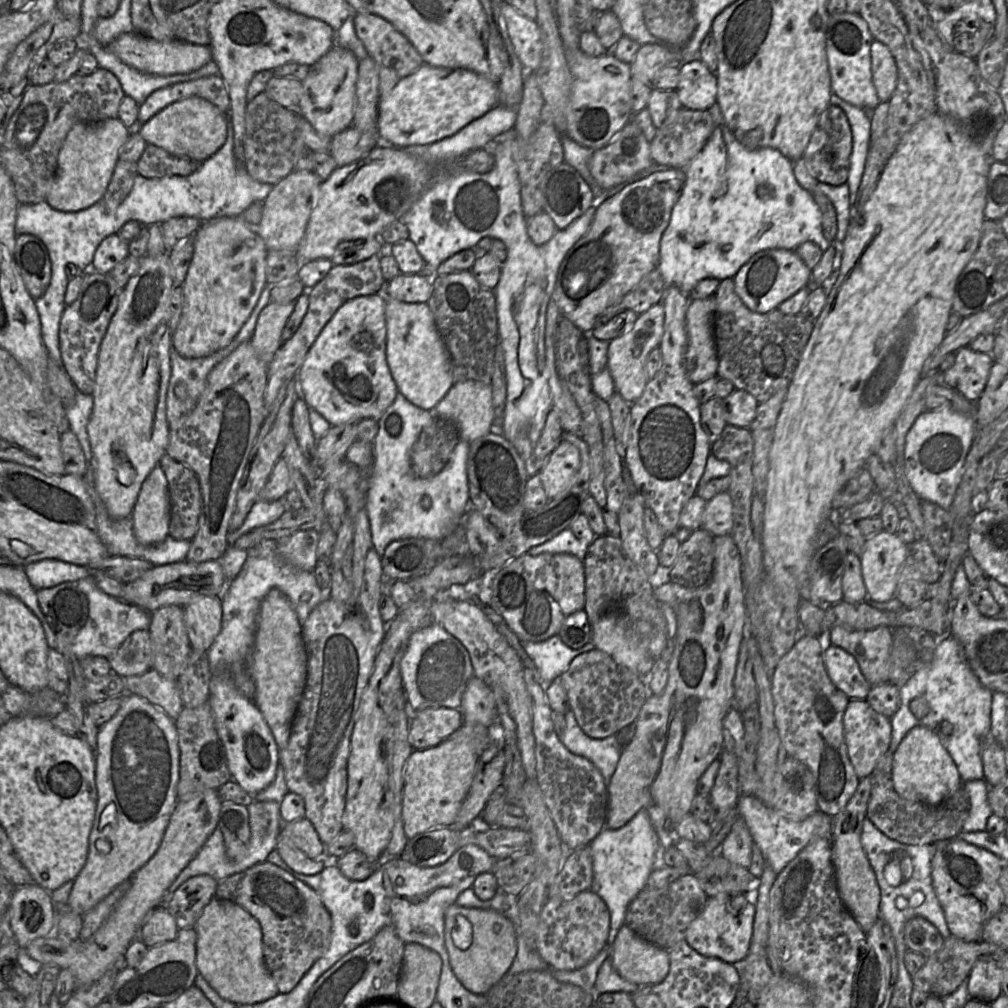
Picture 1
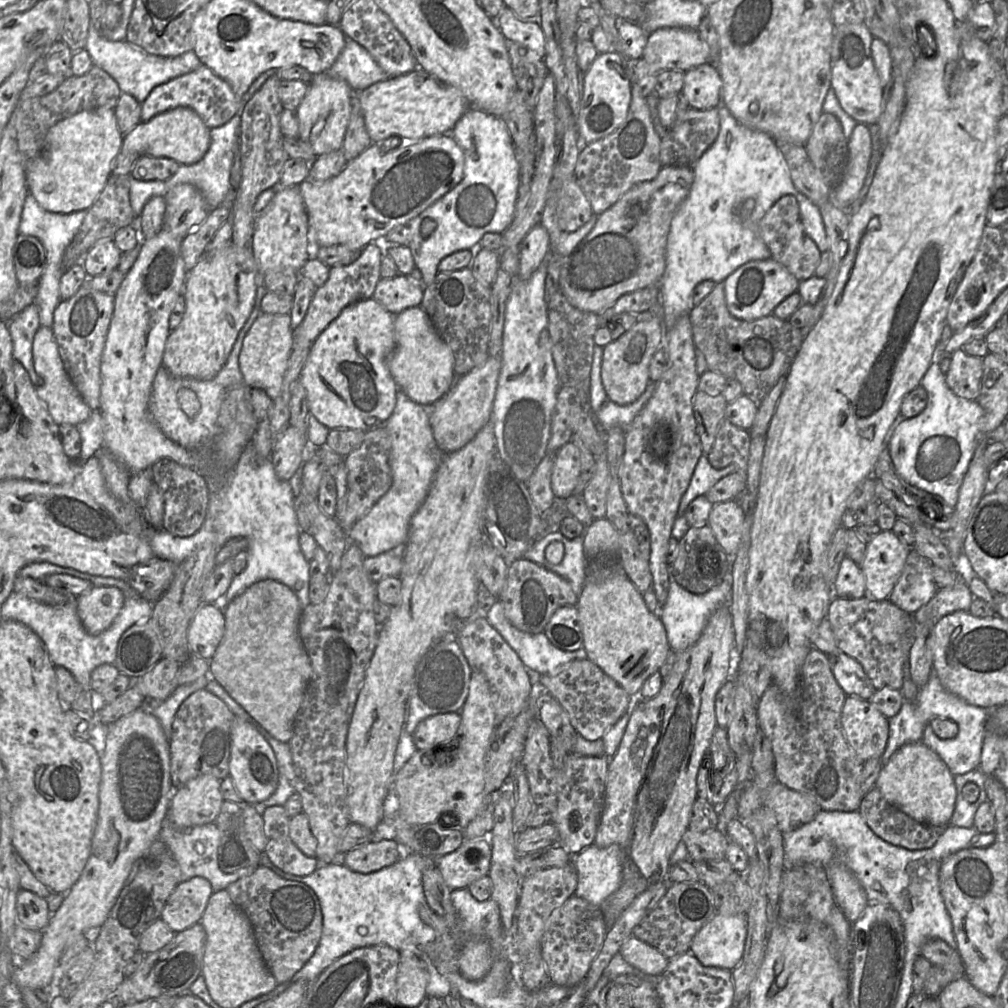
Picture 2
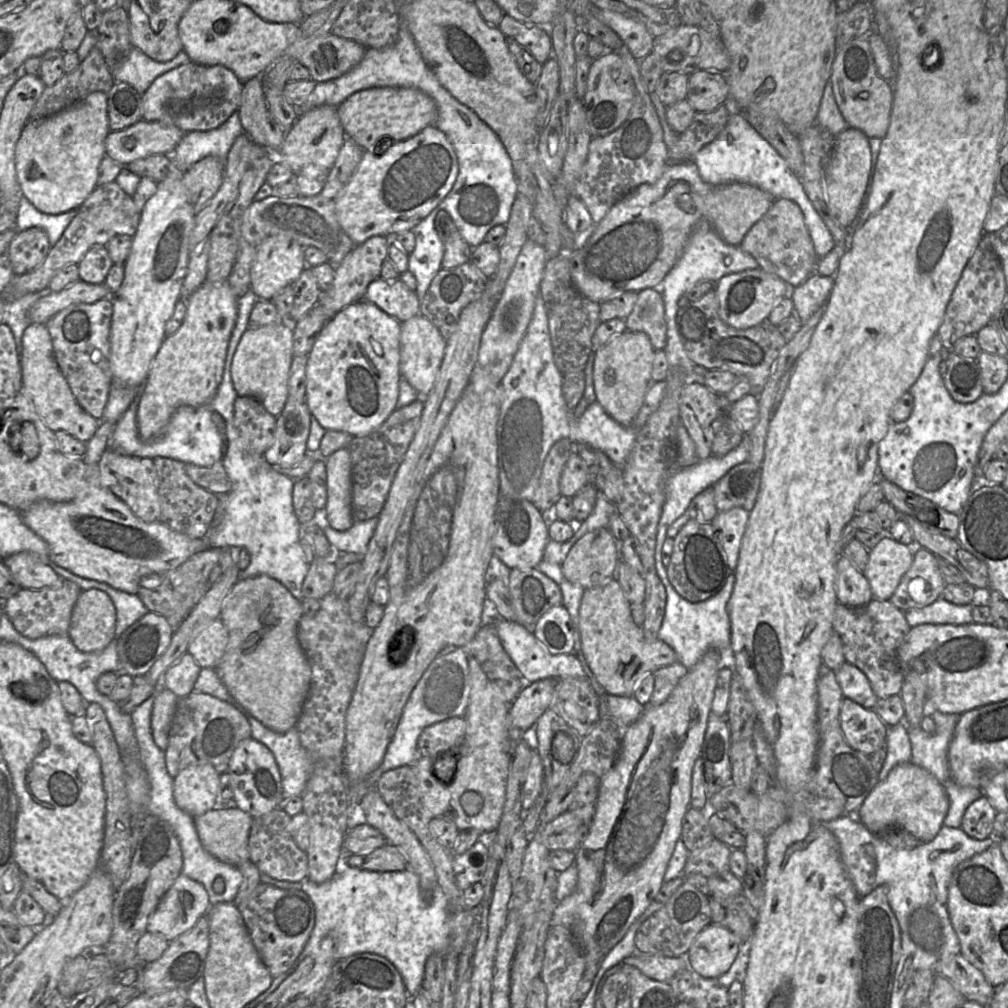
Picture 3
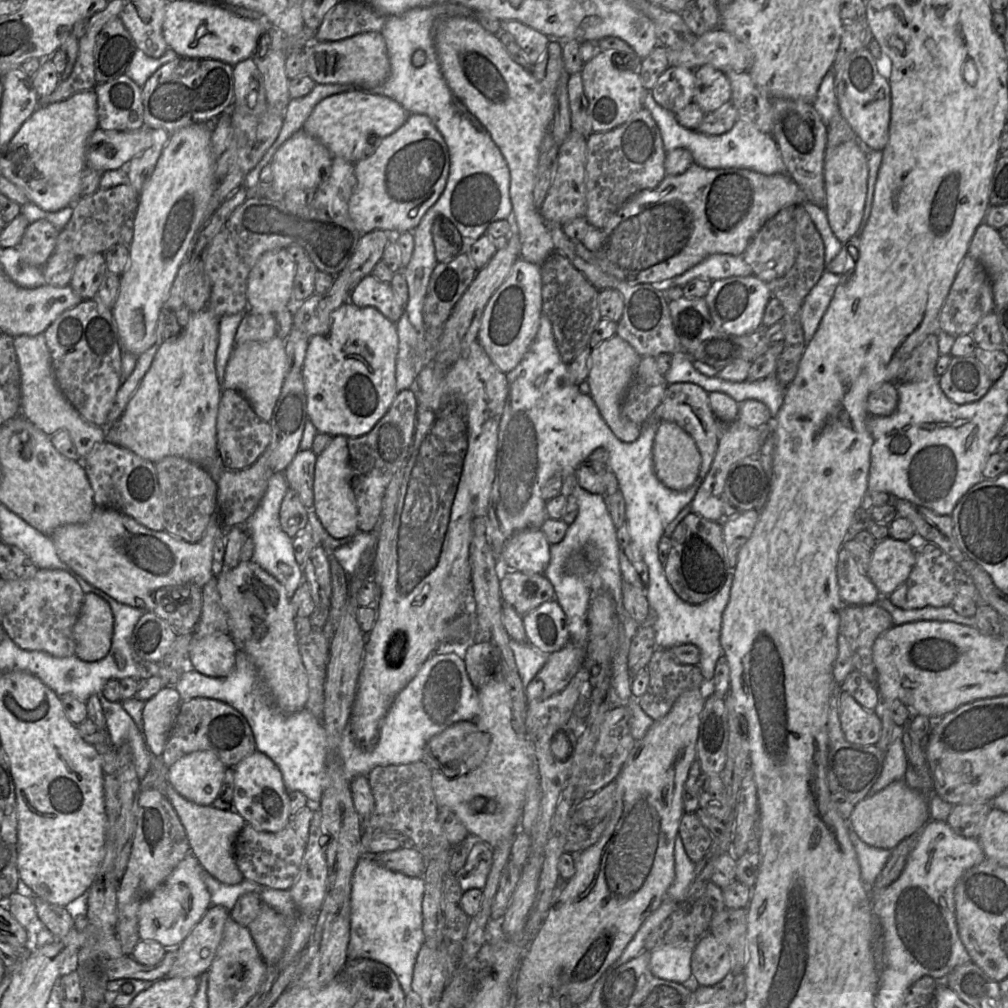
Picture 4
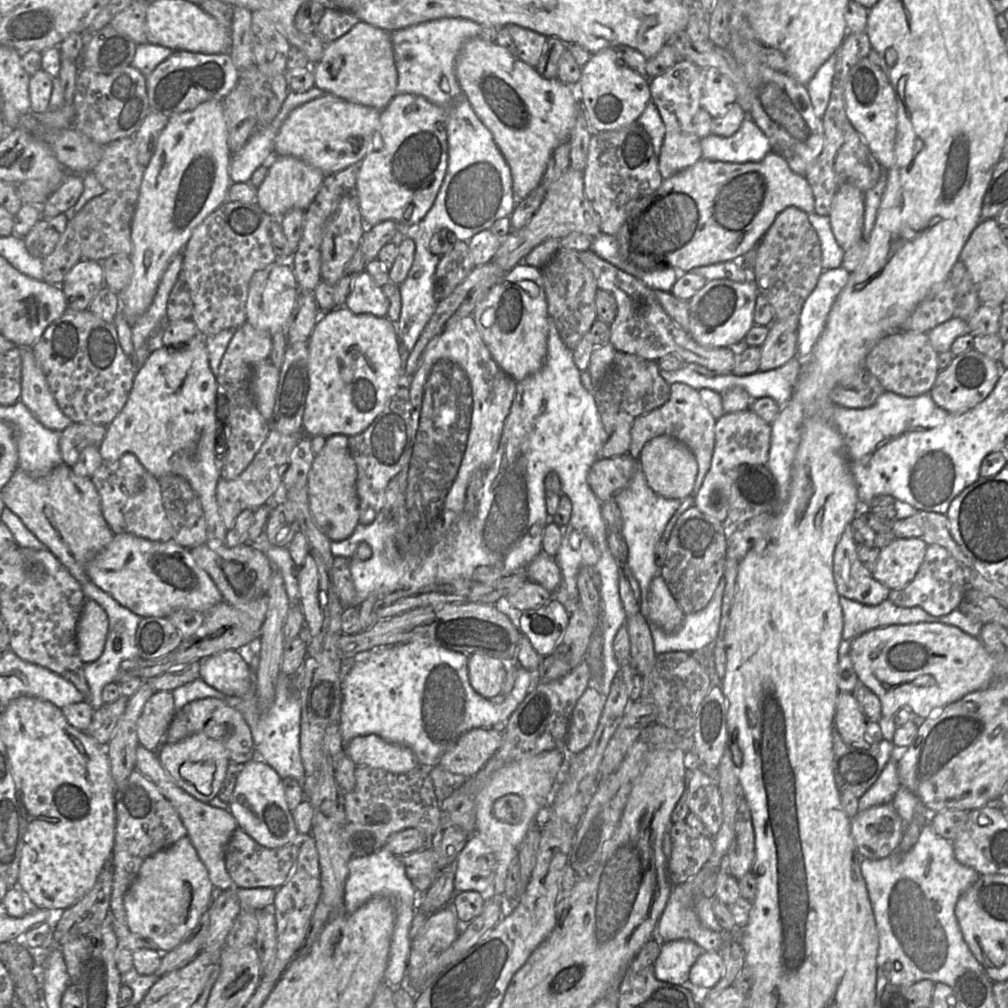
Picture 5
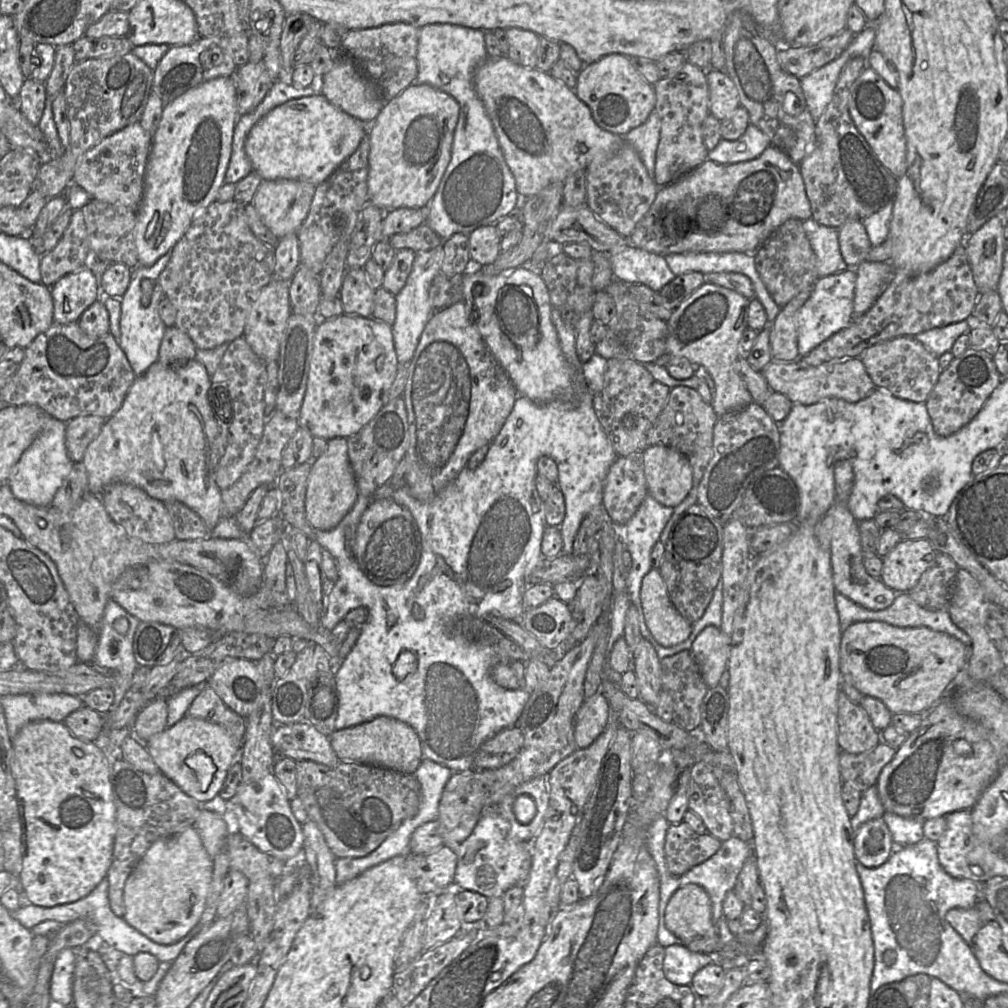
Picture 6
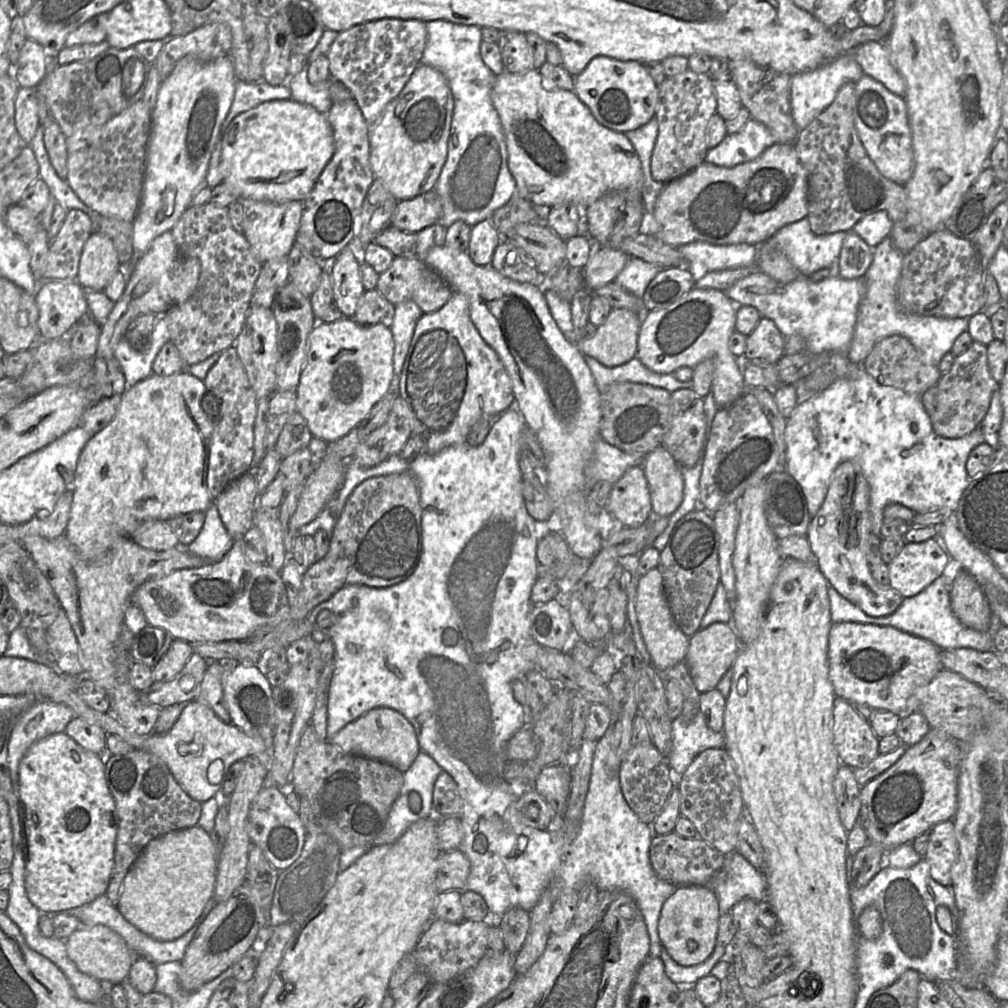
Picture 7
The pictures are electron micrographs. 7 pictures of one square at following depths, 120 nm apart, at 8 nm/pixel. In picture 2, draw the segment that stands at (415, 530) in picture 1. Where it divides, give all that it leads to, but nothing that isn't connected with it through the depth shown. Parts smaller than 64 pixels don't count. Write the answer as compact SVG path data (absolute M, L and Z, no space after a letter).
M403 390L396 393L396 405L388 420L383 424L391 438L389 464L392 484L372 508L346 532L350 542L357 545L365 557L377 556L408 538L410 521L427 497L440 465L443 453L436 444L429 421L429 408L411 400Z

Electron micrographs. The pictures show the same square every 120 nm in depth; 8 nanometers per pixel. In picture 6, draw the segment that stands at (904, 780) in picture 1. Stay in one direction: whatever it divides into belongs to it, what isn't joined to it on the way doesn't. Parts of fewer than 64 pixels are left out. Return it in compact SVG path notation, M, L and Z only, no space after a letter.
M883 816L865 822L854 833L856 860L868 868L885 863L893 851L894 841Z

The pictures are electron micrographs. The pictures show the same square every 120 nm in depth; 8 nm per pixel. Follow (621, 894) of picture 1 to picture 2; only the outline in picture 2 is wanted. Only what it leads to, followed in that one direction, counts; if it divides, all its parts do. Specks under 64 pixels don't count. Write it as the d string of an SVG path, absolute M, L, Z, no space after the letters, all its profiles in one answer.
M592 844L573 855L571 864L577 873L574 895L599 907L621 883L623 851L616 844L608 847Z

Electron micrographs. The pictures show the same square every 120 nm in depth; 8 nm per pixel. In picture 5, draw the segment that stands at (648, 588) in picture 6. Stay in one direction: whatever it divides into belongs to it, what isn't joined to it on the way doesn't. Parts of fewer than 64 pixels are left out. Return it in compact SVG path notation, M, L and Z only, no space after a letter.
M662 575L653 578L648 594L650 619L667 633L677 632L685 613L672 595Z

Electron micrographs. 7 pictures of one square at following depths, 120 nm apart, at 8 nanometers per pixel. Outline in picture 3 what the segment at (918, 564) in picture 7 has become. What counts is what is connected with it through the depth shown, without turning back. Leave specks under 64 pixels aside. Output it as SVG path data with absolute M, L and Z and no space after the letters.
M888 532L869 550L863 571L870 584L873 598L889 600L902 577L913 562L913 552L908 546L894 540Z

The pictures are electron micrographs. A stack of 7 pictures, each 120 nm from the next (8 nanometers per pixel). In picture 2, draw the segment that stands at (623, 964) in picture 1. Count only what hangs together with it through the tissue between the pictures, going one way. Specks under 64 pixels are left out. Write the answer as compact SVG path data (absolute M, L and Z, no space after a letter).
M633 935L622 943L619 954L627 963L649 975L661 975L669 962L657 949Z

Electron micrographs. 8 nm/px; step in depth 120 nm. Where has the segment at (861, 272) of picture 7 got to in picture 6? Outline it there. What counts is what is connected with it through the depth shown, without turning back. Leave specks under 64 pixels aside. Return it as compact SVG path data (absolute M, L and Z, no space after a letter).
M851 220L838 228L838 241L843 260L849 268L856 268L866 260L872 247L860 220Z

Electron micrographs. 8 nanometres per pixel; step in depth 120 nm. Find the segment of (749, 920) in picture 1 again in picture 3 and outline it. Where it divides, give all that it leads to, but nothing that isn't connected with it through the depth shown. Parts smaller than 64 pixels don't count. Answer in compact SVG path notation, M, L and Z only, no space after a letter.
M710 923L687 952L689 966L704 978L719 978L729 971L742 949L744 944L735 934Z

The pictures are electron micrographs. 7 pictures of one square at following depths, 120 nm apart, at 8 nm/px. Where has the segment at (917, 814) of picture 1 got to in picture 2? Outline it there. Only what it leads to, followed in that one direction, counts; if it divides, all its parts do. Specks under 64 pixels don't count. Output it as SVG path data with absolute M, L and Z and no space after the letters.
M871 789L862 799L859 812L870 829L884 841L909 850L931 848L942 835L946 826L932 826L920 823L904 813L898 807L890 804L880 790Z

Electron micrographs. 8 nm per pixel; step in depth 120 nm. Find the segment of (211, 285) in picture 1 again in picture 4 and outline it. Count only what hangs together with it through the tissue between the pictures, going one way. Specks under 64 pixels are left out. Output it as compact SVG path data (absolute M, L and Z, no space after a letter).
M207 308L192 313L187 326L178 336L163 340L138 389L113 424L114 444L153 463L167 456L181 457L201 467L204 467L205 462L212 462L218 456L216 419L221 396L221 385L215 368L218 342L219 317Z

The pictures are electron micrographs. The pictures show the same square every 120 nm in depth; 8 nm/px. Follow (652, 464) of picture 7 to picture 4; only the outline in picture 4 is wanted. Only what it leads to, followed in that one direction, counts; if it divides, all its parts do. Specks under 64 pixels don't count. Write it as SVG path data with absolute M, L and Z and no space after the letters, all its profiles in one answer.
M658 422L653 443L653 468L658 480L672 491L684 491L698 478L700 452L692 437L676 423Z

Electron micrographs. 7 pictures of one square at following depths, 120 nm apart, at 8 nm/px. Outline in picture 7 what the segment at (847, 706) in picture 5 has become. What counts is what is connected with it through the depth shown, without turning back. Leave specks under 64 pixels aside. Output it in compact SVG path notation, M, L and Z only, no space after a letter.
M838 696L833 706L833 740L840 762L852 769L868 765L879 754L879 738L869 721Z

